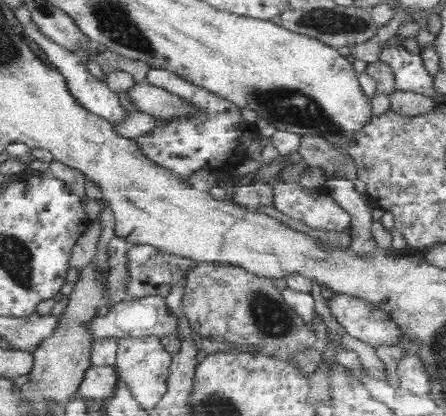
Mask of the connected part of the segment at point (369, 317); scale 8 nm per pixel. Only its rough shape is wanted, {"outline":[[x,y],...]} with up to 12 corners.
{"outline":[[356,297],[328,302],[347,333],[396,344],[400,330],[384,312]]}

